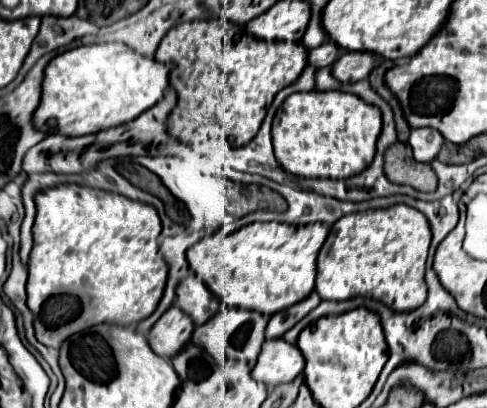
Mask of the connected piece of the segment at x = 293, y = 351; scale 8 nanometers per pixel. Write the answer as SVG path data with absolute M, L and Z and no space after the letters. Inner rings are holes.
M266 340L262 344L262 352L258 356L256 366L252 368L252 378L256 382L266 384L266 388L274 388L278 384L294 380L304 370L302 352L288 344L286 340Z

